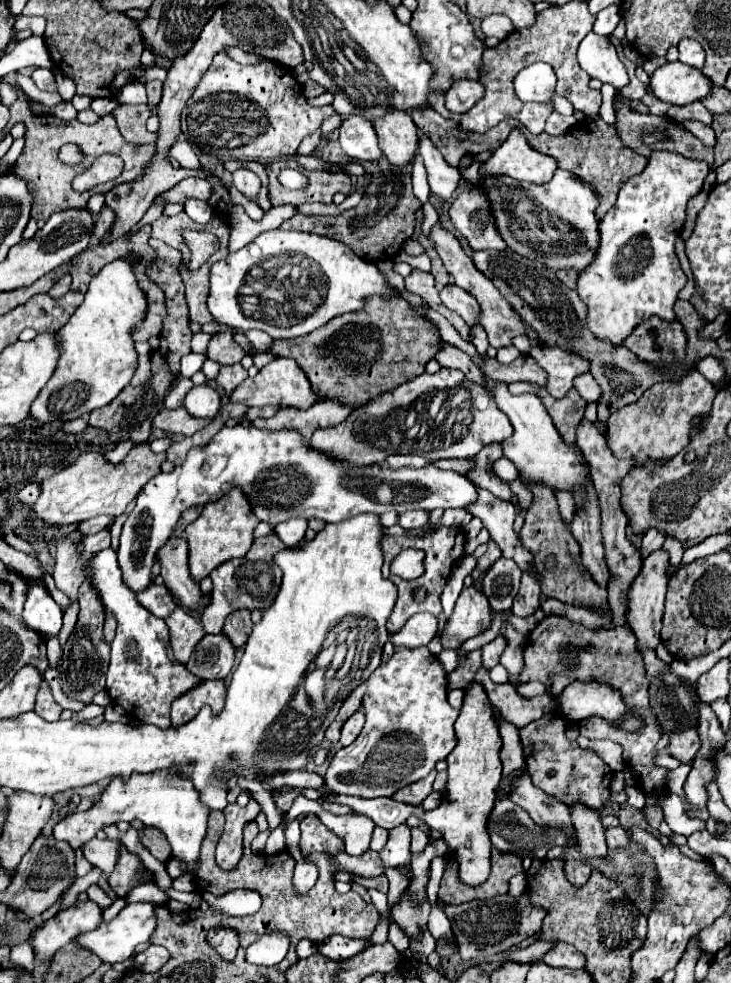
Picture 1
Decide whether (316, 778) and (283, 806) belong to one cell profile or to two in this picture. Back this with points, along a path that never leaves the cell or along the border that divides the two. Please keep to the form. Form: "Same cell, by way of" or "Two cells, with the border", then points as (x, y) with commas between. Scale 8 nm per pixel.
Two cells, with the border (271, 788), (278, 788), (284, 785), (300, 786), (303, 788)

